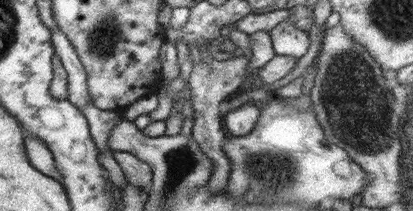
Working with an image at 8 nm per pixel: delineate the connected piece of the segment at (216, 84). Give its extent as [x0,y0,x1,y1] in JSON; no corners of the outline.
[189,52,249,193]

